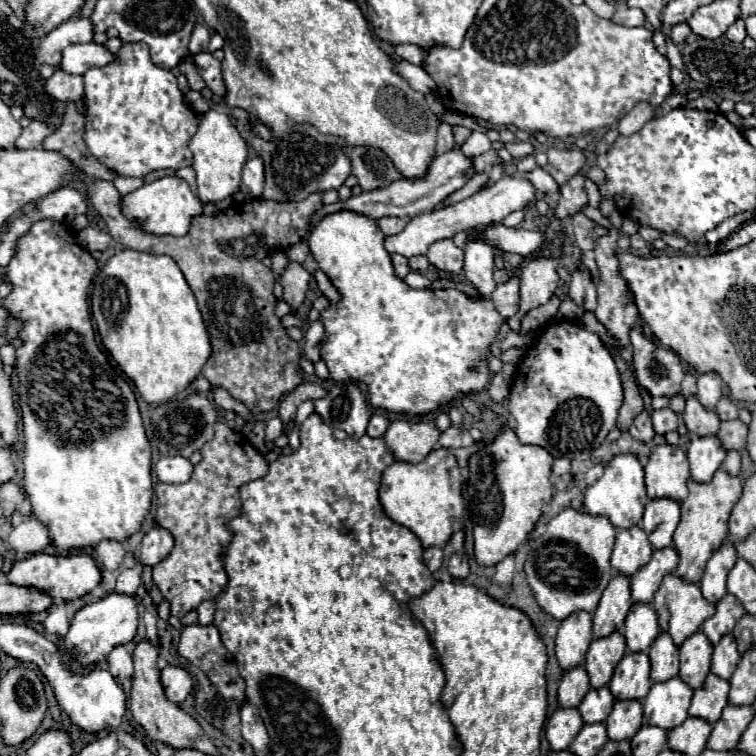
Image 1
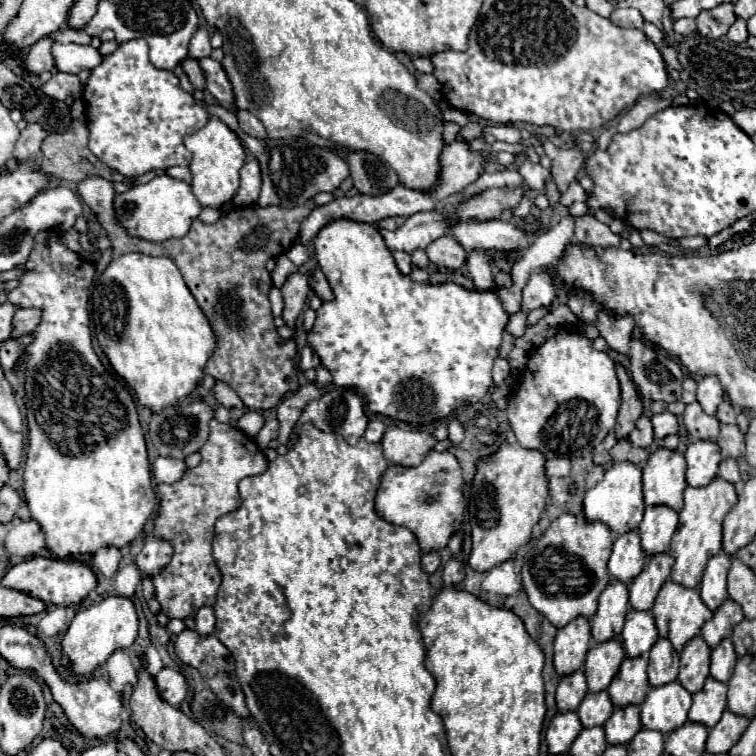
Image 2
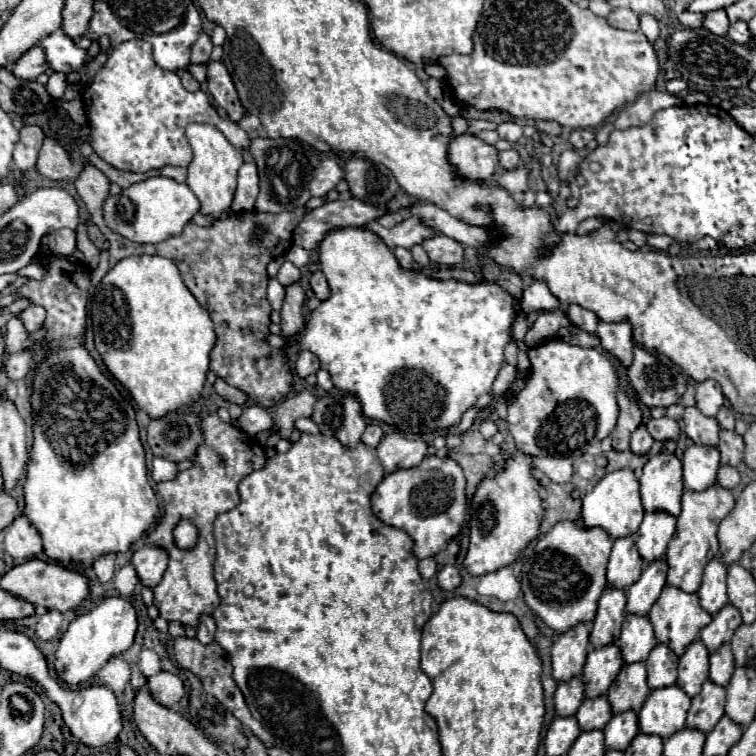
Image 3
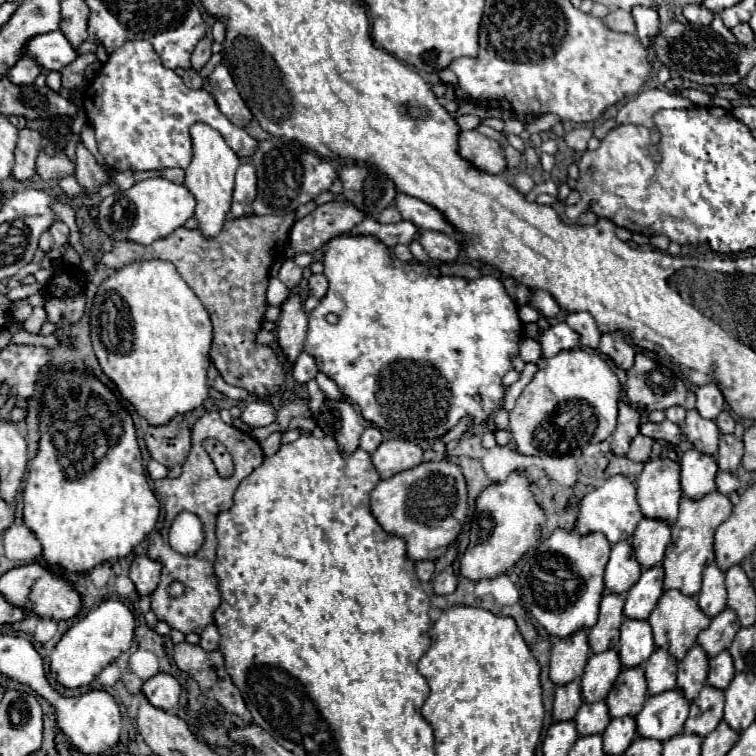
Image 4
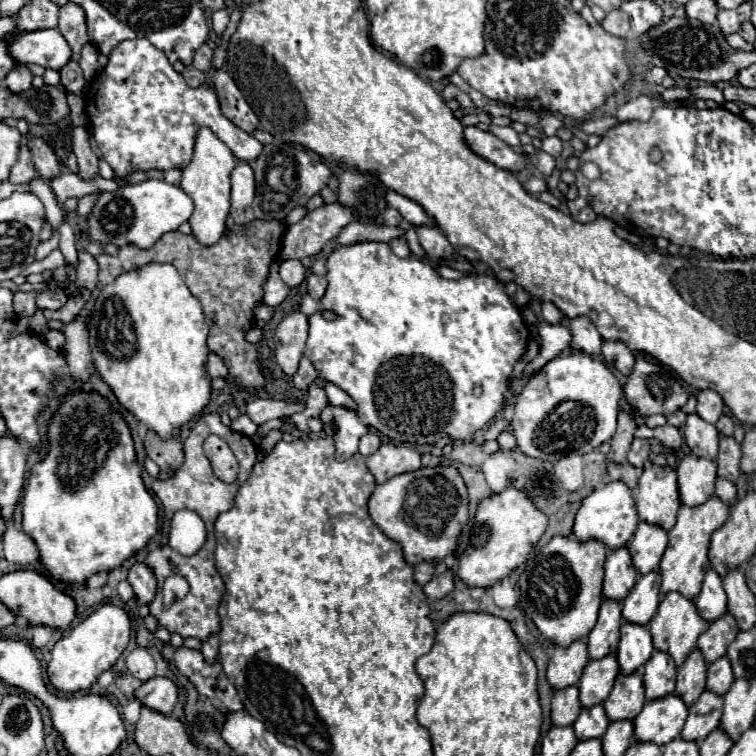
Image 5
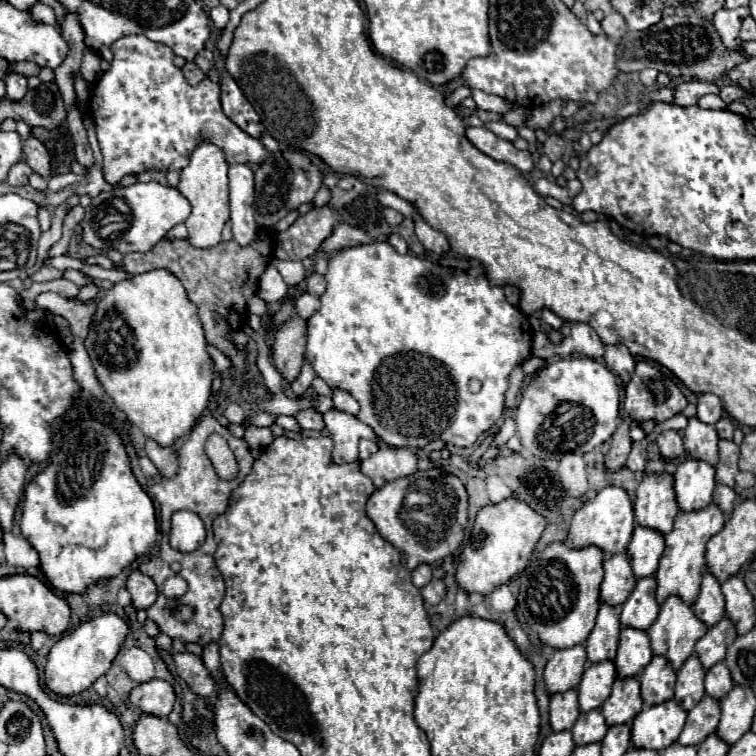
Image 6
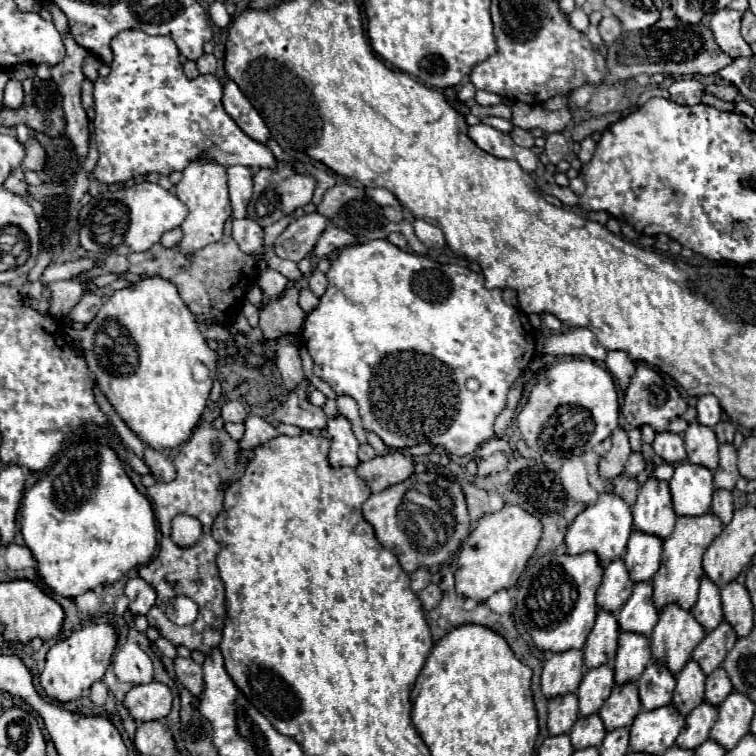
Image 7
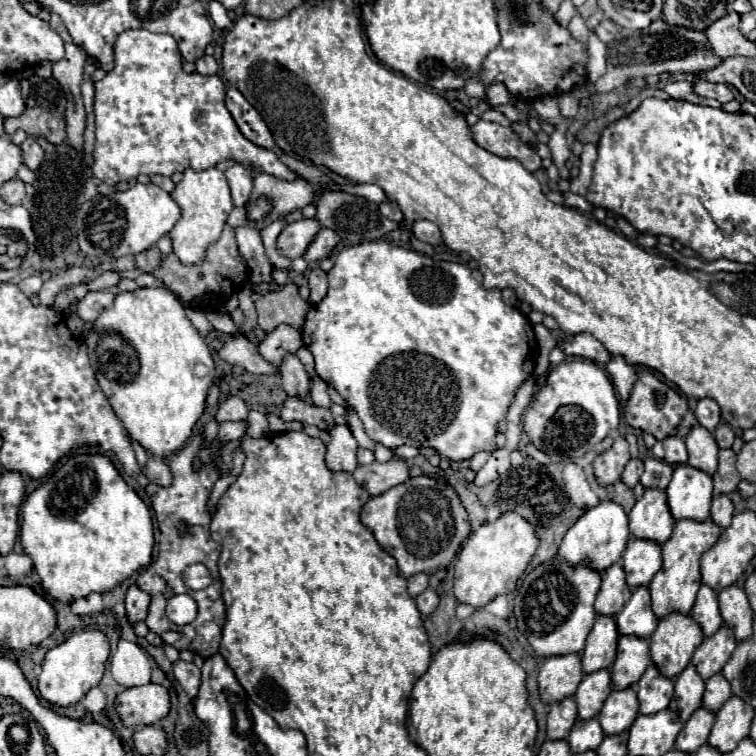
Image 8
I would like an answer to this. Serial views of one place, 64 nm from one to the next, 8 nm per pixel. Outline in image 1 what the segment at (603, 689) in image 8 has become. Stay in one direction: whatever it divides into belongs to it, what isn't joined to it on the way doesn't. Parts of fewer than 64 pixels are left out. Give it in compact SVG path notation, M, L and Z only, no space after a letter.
M618 632L600 640L592 640L584 662L584 670L588 672L590 686L592 688L606 686L614 674L616 664L622 660L624 654L626 654L624 636Z

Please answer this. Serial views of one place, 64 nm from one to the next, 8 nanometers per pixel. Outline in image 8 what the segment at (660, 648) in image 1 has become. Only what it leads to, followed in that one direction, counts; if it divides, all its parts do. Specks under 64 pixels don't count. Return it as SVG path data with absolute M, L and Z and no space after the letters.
M650 664L644 672L644 676L636 684L636 694L640 702L640 712L642 714L656 714L664 708L668 708L672 700L672 690L674 684L666 676L660 676L658 668Z

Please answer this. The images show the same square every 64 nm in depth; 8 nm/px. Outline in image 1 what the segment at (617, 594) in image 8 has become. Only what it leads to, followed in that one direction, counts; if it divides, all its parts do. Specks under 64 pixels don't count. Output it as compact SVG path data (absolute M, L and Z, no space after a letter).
M640 526L620 530L616 534L614 552L610 558L610 566L614 572L632 576L636 574L652 556L652 546Z

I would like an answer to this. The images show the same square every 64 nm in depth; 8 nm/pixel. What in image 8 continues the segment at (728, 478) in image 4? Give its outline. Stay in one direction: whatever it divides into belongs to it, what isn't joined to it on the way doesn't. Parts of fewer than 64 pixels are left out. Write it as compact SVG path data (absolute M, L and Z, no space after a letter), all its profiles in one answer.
M718 496L712 500L710 518L714 524L718 524L720 528L728 528L732 522L732 516L734 516L734 506L728 496Z

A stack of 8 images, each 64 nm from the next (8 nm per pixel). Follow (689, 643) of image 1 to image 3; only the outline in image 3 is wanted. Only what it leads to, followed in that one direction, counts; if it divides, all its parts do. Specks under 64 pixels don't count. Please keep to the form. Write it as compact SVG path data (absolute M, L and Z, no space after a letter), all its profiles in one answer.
M694 640L678 662L678 686L694 698L708 680L708 650L700 640Z

